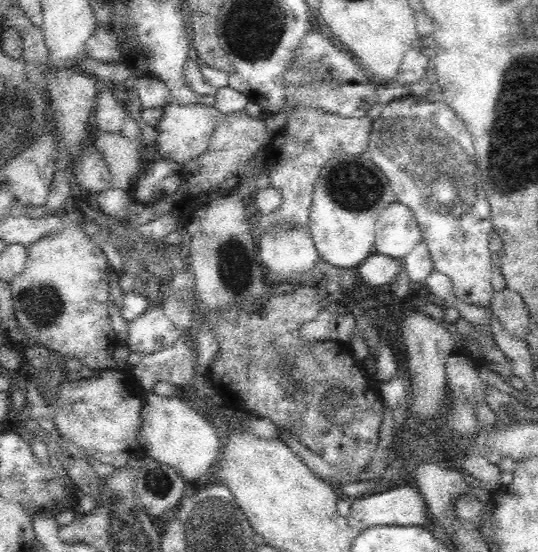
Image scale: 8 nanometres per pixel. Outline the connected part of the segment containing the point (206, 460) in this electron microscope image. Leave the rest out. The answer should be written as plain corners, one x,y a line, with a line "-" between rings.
152,390
147,394
143,400
139,433
139,444
146,457
174,468
186,482
207,478
209,470
220,458
220,428
210,424
202,414
190,410
192,406
178,398
163,397

